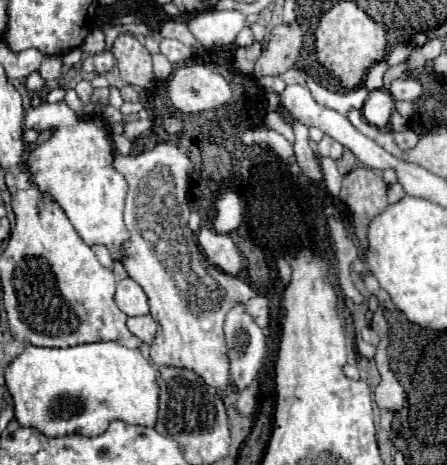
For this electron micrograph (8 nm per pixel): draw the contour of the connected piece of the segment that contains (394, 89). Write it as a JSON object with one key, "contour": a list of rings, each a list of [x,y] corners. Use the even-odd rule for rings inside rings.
{"contour":[[[398,78],[390,86],[390,94],[396,100],[414,102],[414,100],[418,100],[424,94],[424,88],[422,88],[422,84],[416,78]]]}

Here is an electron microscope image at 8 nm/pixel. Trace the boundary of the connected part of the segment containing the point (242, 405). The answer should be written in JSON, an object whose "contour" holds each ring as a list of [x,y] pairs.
{"contour":[[[258,382],[252,384],[252,388],[246,388],[244,392],[238,394],[236,412],[240,416],[254,416],[254,412],[256,412],[256,394],[258,394]]]}

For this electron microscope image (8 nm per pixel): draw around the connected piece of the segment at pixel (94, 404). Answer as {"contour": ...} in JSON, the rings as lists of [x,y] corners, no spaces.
{"contour":[[[94,342],[70,348],[26,346],[4,370],[6,388],[14,400],[14,416],[22,428],[36,428],[46,438],[70,434],[100,436],[110,420],[124,420],[136,426],[154,426],[158,414],[158,370],[144,358],[142,350],[130,350],[116,342]]]}

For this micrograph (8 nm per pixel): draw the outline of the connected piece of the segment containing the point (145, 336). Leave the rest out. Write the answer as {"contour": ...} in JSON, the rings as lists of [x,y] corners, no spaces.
{"contour":[[[150,314],[138,316],[138,318],[128,318],[128,330],[134,336],[138,336],[144,344],[152,344],[152,340],[156,336],[156,328],[158,328],[158,324]]]}

